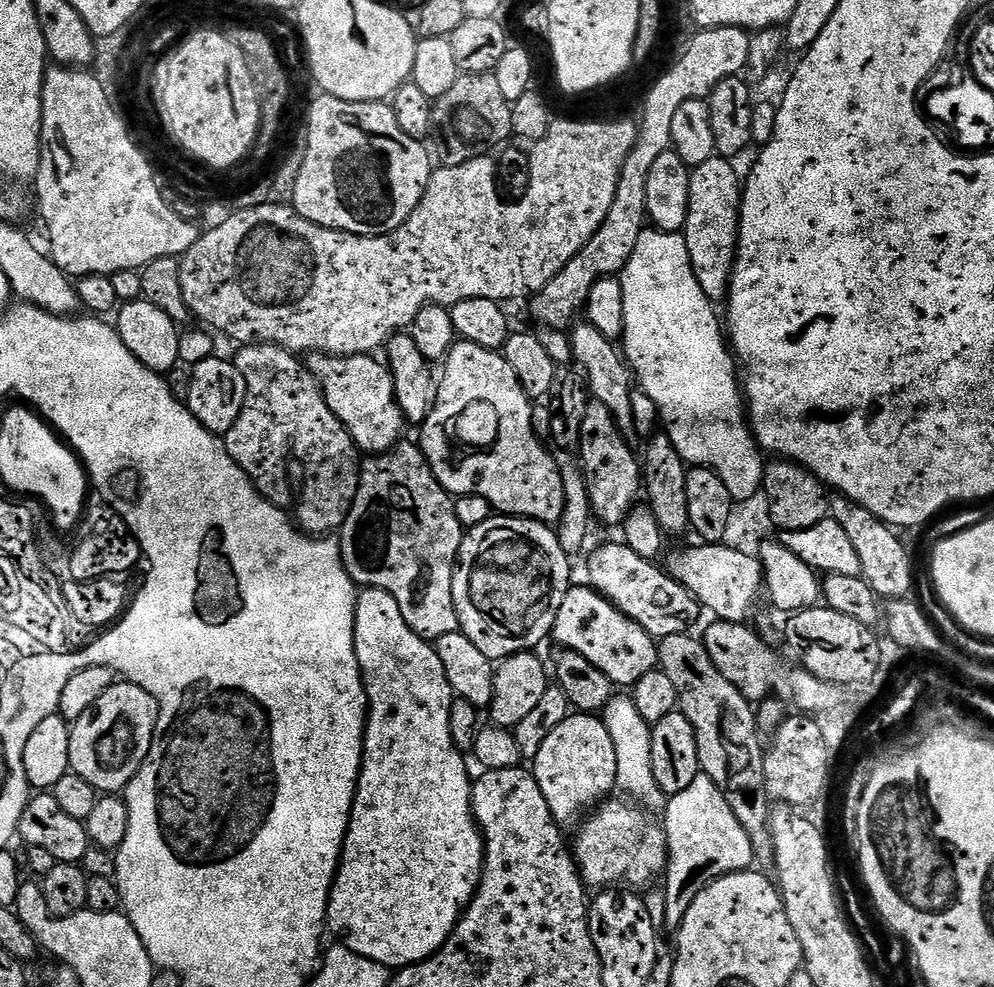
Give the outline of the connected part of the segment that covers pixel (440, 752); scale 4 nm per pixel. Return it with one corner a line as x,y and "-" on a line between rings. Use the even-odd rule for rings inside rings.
365,588
357,595
356,598
356,621
354,622
354,646
358,654
358,666
360,667
360,676
364,680
364,693
368,696
368,719
364,729
364,761
360,764
360,781
356,784
356,797
352,803
352,816
348,819
348,832
344,835
344,847
340,849
340,862
335,869
334,875
331,877
330,885
332,884
332,893
326,897
328,906
328,918
326,928
329,933
336,935
335,939
344,947
354,950
354,954
358,954
362,958
370,958
374,962
378,962
383,968
389,970
399,970
401,968
409,968
412,964
421,964
423,960
430,959
437,950
448,940
448,936
455,930
456,924
460,921
460,917
464,915
464,910
473,896
476,895
476,889
480,886
480,878
484,874
484,837
477,825
476,818
472,814
472,785
473,781
468,780
468,768
464,765
466,760
465,753
457,748
456,743
452,740
450,734
450,710
452,709
452,687
450,682
446,682
446,670
442,670
442,658
438,658
435,647
429,641
424,640
418,634
414,634
414,630
410,630
410,626
406,626
406,618
402,618
402,610
398,610
398,602
394,602
394,598
390,598
390,594
386,594
384,590
377,588

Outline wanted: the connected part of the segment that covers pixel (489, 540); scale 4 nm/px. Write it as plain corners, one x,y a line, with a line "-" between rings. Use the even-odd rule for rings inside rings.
493,514
486,522
482,522
482,526
467,529
464,533
464,540
460,543
460,553
456,556
456,571
452,573
452,593
460,631
466,634
466,638
470,638
470,642
474,642
474,646
478,646
478,650
482,650
482,654
486,654
486,658
494,662
499,662
519,652
539,649
539,644
551,637
552,627
558,618
558,606
562,606
562,598
566,598
568,589
573,583
572,568
568,565
568,560
570,560
569,553
565,552
564,547
561,546
559,535
549,525
541,524
539,520
530,520
523,516

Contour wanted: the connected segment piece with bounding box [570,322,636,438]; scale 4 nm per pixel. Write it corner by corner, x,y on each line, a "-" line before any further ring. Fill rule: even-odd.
580,322
570,332
575,367
582,373
591,399
597,404
606,406
624,437
636,436
634,415
630,404
630,394
634,389
634,377
622,355
621,349
613,341
602,334
602,330
594,330
587,322

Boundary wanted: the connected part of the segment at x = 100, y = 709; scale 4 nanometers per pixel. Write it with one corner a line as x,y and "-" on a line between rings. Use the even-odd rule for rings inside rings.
115,682
71,725
69,769
86,778
97,793
123,793
150,754
159,717
158,702
142,686

